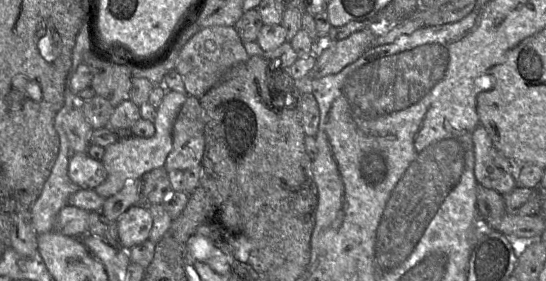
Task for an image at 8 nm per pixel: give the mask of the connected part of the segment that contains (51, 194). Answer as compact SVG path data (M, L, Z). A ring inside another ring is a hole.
M68 76L65 90L65 104L58 111L54 122L60 141L59 154L43 186L41 194L30 209L32 223L38 234L55 230L55 218L59 211L69 205L68 200L73 193L82 189L74 184L68 175L68 164L72 151L67 135L63 130L62 121L64 115L71 108L81 107L82 109L83 102L83 100L79 99L69 89Z

